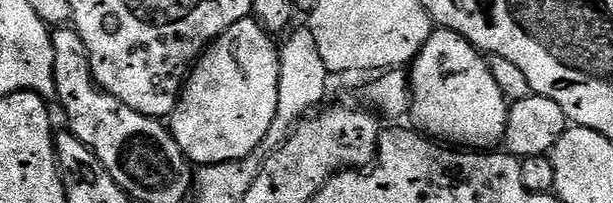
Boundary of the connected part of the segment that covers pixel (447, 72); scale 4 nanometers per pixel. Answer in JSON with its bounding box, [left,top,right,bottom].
[408,28,508,152]

